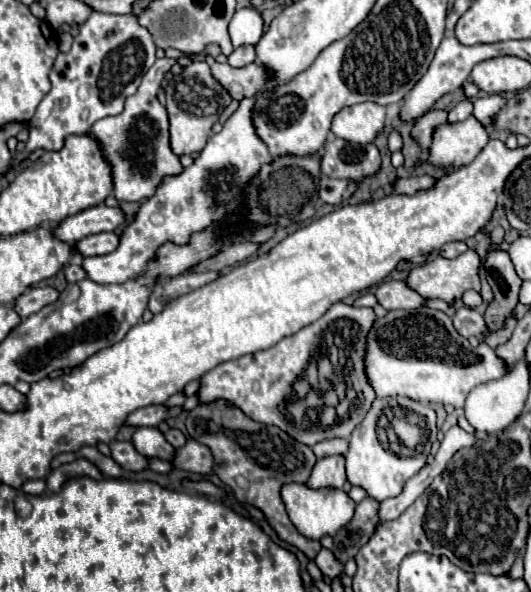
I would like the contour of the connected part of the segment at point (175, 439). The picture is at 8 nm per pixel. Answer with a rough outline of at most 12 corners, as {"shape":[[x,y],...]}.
{"shape":[[164,421],[158,425],[164,429],[164,437],[172,447],[184,447],[186,437],[178,429],[170,429]]}

